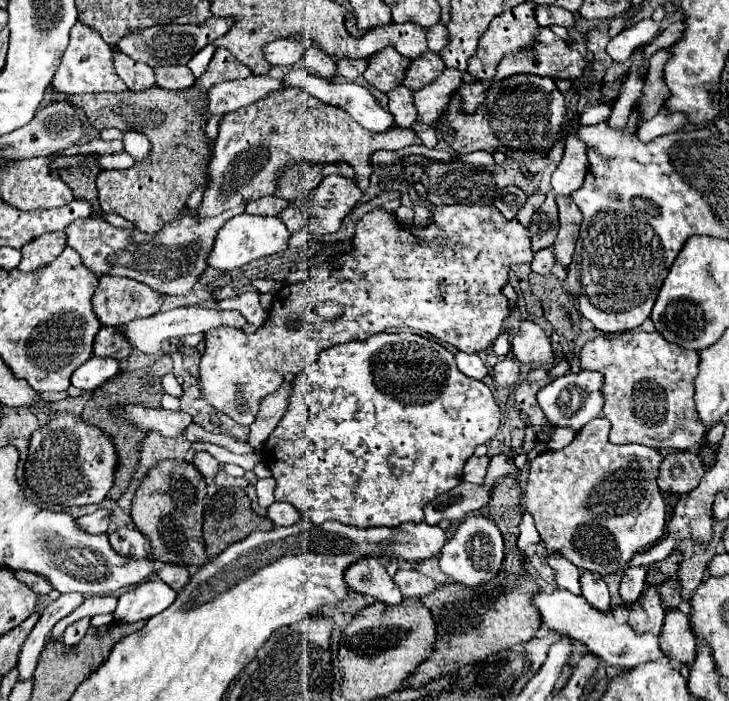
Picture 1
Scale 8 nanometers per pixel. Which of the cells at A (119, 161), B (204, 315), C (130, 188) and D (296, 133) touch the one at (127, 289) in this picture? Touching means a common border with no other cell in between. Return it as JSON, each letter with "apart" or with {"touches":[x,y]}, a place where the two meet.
{"A":"apart","B":{"touches":[138,318]},"C":"apart","D":{"touches":[136,281]}}

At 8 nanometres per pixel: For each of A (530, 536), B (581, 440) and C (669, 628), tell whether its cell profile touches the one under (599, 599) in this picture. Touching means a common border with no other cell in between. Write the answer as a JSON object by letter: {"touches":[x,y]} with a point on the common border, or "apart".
{"A":"apart","B":{"touches":[593,572]},"C":"apart"}

